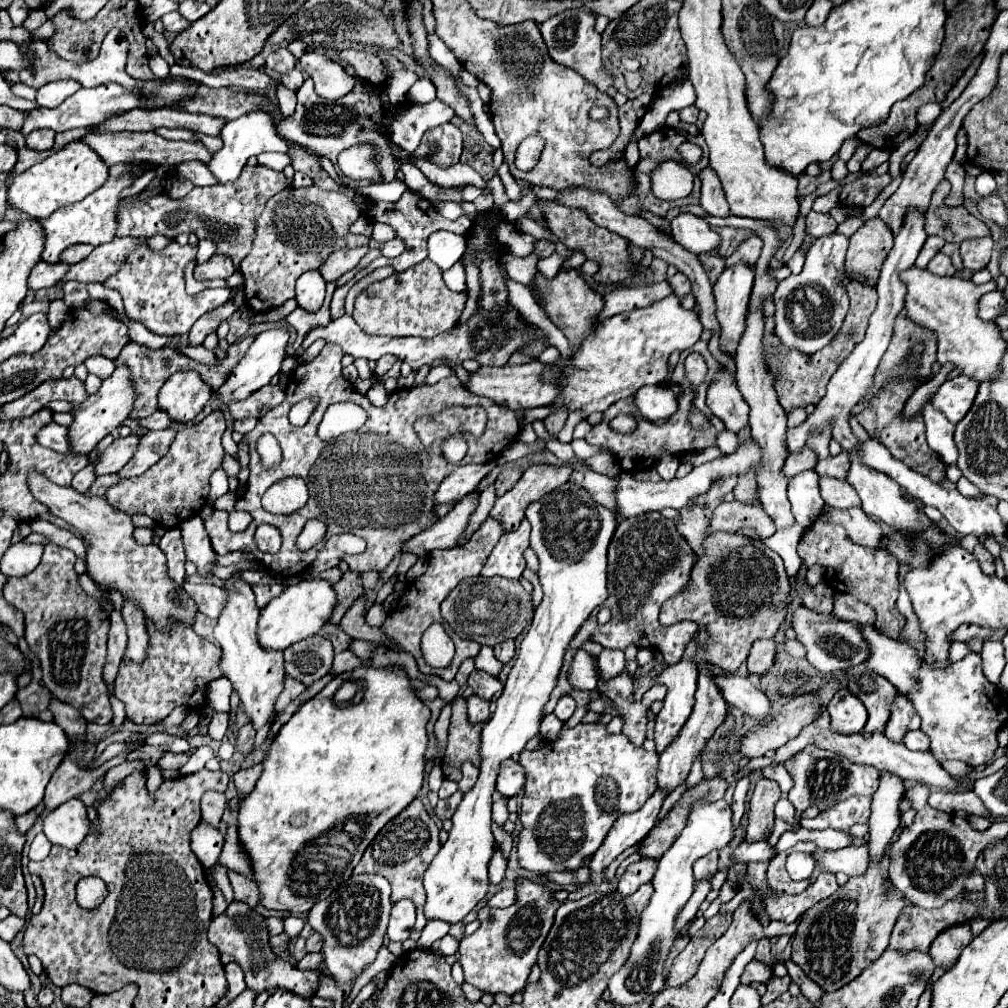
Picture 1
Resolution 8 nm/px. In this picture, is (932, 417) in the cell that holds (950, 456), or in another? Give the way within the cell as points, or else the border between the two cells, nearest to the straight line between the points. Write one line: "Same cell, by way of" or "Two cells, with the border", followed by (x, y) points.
Same cell, by way of (936, 437)

